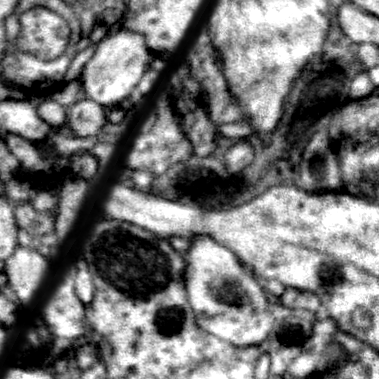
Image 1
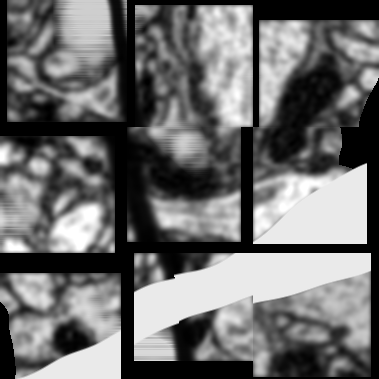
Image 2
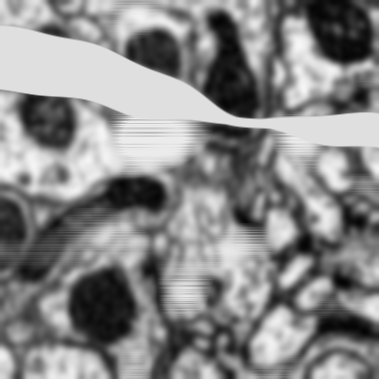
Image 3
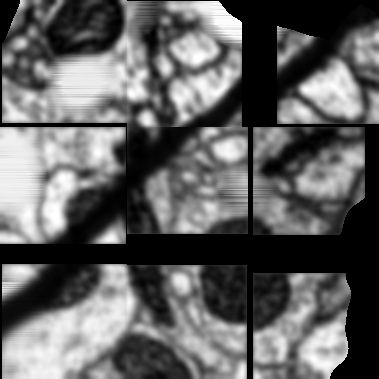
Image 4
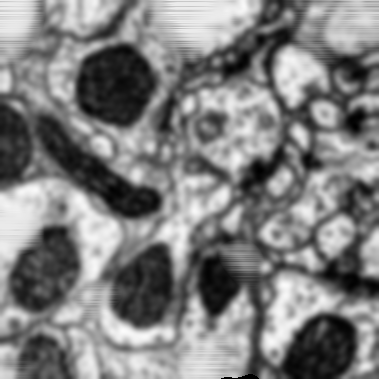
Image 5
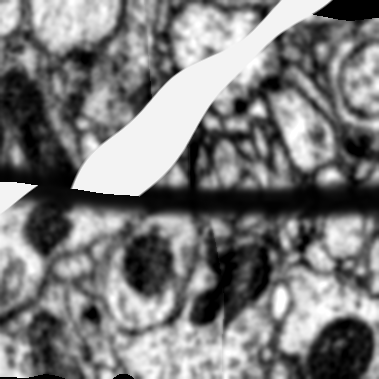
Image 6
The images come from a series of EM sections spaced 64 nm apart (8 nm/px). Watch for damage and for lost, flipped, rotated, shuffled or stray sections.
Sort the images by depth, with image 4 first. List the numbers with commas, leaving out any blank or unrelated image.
4, 5, 3, 6, 1, 2

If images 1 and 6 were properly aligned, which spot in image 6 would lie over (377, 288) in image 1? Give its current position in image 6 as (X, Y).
(0, 239)

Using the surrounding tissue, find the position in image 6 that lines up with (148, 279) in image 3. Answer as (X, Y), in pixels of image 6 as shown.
(137, 101)

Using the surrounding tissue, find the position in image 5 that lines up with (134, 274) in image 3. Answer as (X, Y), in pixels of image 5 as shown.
(142, 115)

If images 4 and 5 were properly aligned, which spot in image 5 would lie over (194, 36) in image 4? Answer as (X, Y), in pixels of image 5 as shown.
(349, 235)

